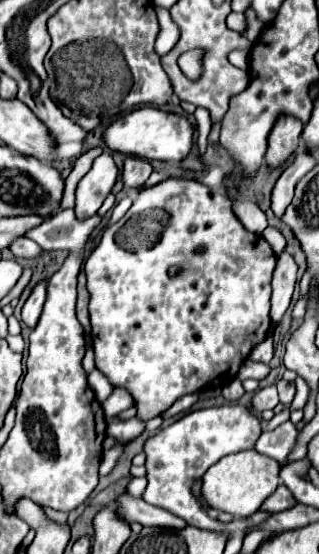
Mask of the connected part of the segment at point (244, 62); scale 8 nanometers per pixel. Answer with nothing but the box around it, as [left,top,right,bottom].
[229,51,249,69]

